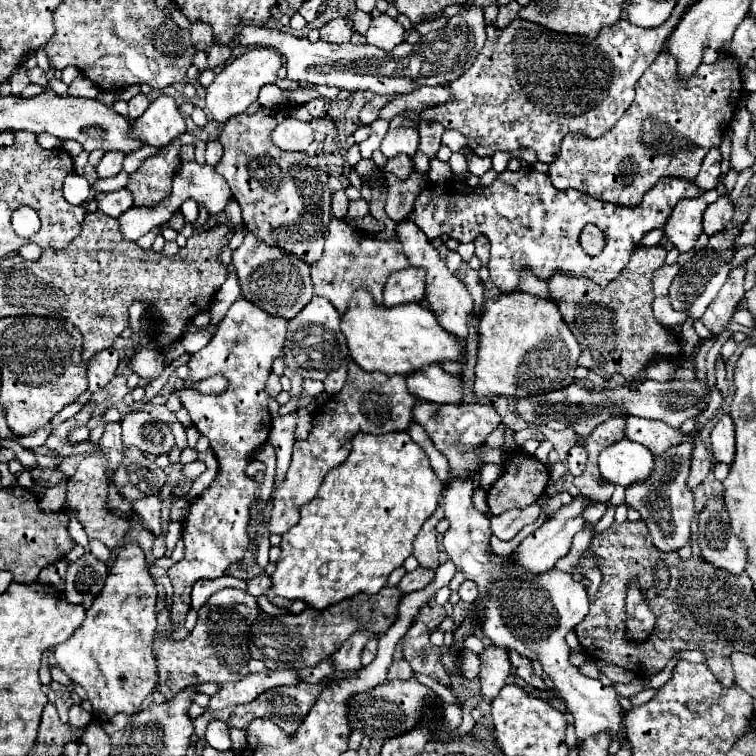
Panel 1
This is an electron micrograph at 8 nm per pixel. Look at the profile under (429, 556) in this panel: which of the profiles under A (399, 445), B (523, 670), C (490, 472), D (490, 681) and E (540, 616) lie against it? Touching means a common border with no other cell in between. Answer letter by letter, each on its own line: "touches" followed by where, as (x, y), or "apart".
A: touches (421, 529)
B: apart
C: apart
D: apart
E: touches (443, 509)

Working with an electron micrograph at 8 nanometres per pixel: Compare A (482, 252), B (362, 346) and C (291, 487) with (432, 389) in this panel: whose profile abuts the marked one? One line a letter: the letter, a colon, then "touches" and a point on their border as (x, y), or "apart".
A: apart
B: touches (421, 368)
C: touches (407, 388)

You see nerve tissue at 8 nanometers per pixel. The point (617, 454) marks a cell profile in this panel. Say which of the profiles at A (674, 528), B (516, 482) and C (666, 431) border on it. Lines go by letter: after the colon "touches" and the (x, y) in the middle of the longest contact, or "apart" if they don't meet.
A: touches (646, 476)
B: apart
C: touches (641, 444)

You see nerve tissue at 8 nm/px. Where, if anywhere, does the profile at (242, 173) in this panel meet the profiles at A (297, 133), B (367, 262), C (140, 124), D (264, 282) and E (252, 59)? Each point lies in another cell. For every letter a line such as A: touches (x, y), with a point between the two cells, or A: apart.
A: touches (273, 141)
B: touches (324, 242)
C: apart
D: touches (277, 247)
E: touches (234, 116)

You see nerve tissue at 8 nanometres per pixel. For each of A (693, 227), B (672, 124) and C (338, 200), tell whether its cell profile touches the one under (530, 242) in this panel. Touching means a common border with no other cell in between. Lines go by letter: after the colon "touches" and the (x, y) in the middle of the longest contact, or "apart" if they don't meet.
A: touches (675, 206)
B: touches (614, 202)
C: apart

